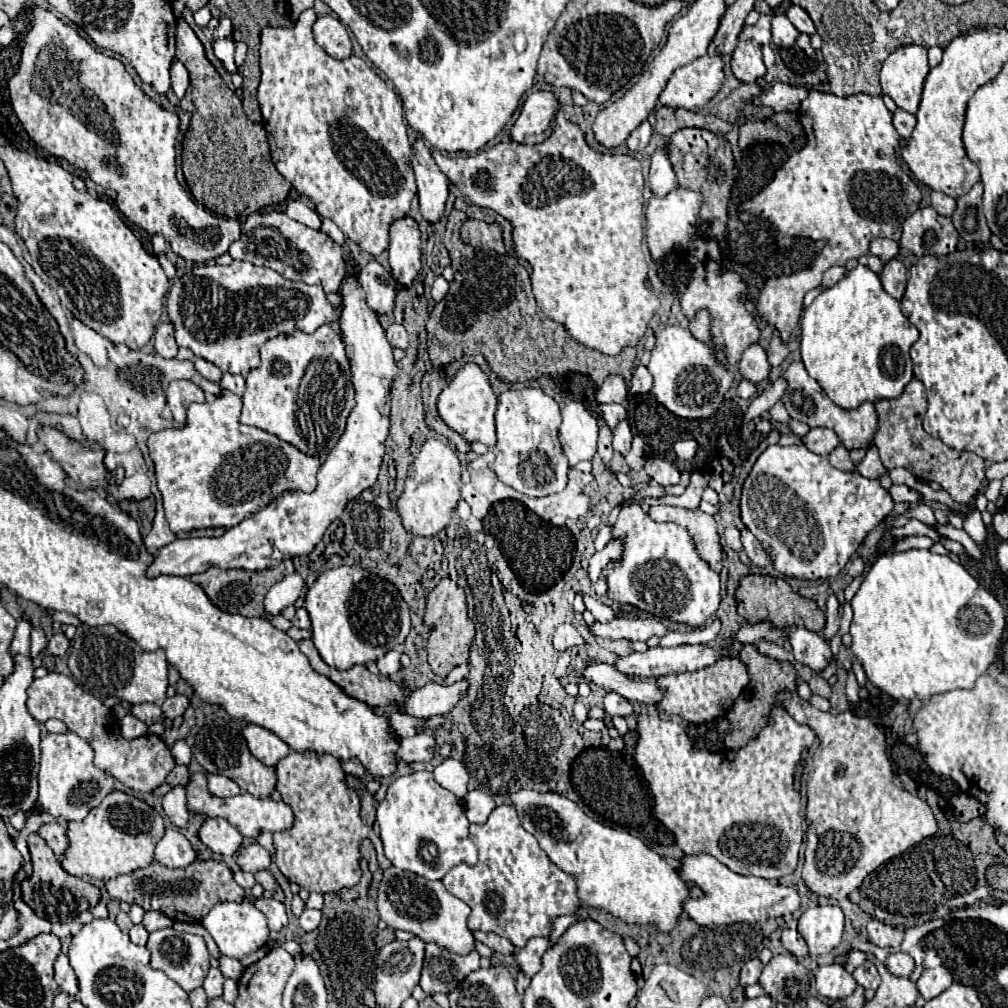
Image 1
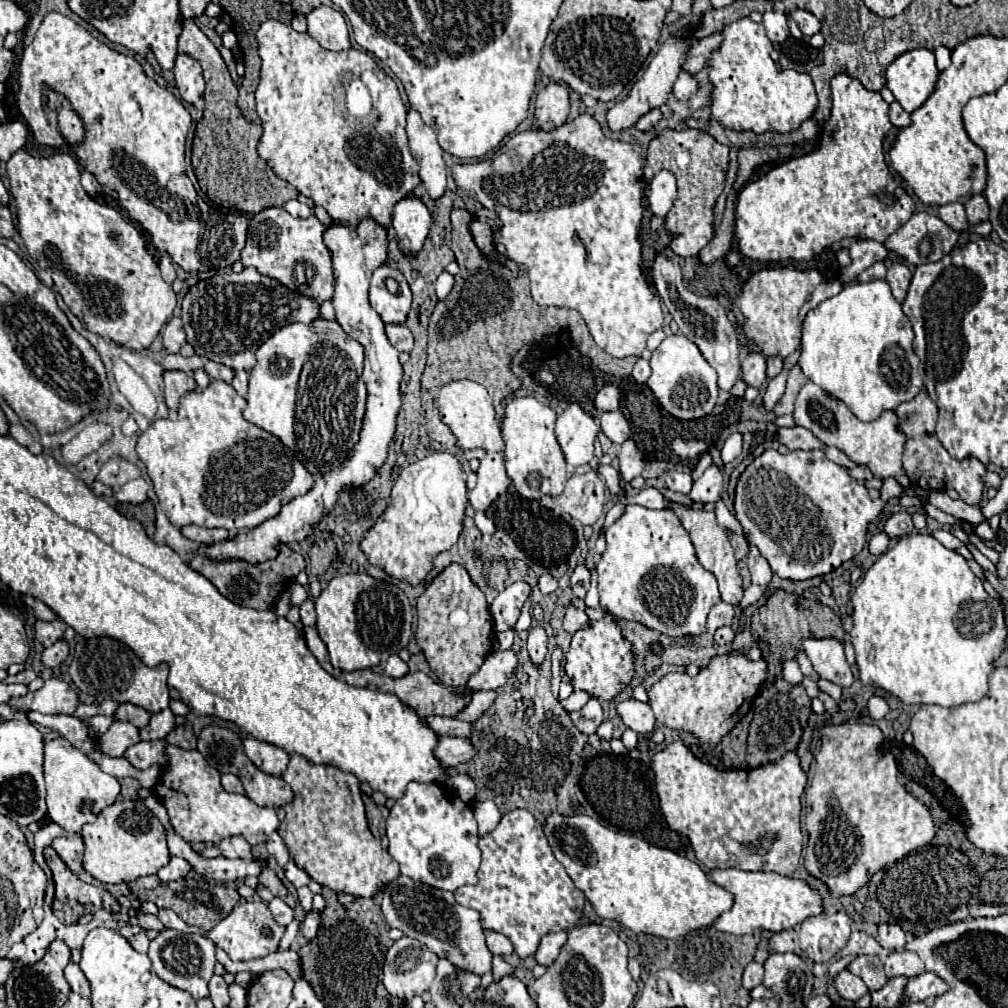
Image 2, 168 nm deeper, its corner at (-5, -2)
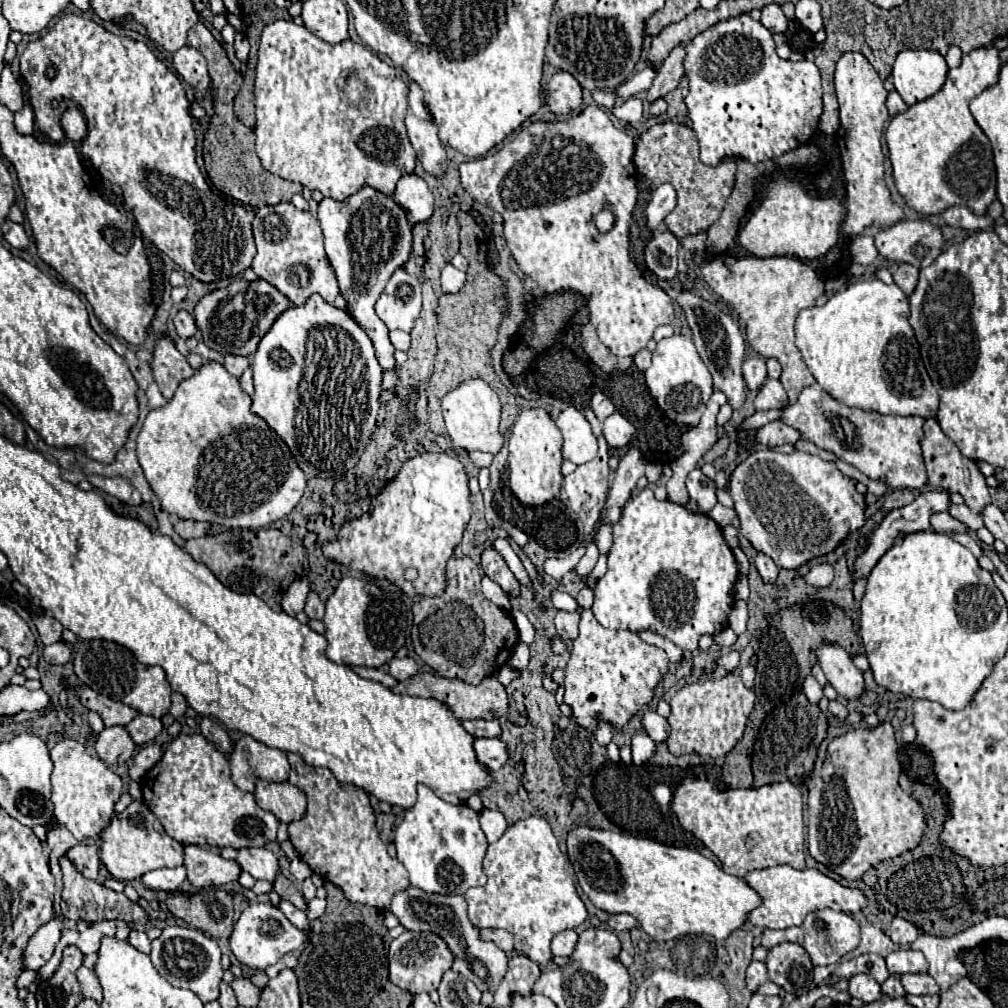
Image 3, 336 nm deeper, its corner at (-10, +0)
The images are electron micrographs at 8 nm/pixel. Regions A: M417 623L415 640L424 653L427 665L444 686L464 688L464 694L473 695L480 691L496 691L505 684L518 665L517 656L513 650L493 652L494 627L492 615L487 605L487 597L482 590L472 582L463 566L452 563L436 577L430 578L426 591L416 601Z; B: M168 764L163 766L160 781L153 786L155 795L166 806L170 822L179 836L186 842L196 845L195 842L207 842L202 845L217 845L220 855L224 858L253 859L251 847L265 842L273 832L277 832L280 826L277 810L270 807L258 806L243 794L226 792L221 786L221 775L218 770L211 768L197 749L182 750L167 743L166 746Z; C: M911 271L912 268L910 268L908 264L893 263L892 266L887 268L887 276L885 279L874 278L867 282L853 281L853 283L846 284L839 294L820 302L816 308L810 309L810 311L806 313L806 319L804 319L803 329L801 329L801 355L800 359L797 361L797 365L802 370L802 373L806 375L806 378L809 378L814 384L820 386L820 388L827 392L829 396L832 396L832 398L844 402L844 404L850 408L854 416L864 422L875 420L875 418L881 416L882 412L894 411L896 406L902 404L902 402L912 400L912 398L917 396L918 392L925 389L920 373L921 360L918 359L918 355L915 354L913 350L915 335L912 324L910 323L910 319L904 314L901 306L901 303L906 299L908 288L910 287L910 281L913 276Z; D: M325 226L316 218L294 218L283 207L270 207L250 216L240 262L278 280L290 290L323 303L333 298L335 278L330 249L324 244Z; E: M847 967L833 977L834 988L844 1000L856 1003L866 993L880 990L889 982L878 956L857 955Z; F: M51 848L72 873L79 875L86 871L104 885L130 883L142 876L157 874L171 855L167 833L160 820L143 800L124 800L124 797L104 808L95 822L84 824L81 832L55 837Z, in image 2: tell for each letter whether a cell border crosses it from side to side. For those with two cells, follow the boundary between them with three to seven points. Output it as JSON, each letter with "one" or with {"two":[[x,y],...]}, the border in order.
{"A":{"two":[[493,652],[467,680],[465,687]]},"B":{"two":[[217,845],[224,837],[238,834],[250,847]]},"C":{"two":[[885,279],[891,294],[900,303]]},"D":"one","E":{"two":[[847,969],[862,980],[869,992]]},"F":{"two":[[79,833],[84,846],[82,854],[82,867],[84,871]]}}

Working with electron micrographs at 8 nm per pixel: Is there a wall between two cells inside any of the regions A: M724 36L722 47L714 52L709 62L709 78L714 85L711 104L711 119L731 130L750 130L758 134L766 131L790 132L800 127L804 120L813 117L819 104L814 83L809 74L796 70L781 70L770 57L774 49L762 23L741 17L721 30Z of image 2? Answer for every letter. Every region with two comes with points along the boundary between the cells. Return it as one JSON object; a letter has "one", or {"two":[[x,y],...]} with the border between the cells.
{"A":"one"}

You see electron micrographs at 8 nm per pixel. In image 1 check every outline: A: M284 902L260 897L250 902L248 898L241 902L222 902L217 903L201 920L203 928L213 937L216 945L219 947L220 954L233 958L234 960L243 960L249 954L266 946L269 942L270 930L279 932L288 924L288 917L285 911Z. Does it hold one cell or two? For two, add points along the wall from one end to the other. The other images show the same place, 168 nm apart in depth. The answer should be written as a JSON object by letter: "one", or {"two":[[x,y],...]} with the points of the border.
{"A":{"two":[[254,902],[254,905],[266,918],[270,929]]}}

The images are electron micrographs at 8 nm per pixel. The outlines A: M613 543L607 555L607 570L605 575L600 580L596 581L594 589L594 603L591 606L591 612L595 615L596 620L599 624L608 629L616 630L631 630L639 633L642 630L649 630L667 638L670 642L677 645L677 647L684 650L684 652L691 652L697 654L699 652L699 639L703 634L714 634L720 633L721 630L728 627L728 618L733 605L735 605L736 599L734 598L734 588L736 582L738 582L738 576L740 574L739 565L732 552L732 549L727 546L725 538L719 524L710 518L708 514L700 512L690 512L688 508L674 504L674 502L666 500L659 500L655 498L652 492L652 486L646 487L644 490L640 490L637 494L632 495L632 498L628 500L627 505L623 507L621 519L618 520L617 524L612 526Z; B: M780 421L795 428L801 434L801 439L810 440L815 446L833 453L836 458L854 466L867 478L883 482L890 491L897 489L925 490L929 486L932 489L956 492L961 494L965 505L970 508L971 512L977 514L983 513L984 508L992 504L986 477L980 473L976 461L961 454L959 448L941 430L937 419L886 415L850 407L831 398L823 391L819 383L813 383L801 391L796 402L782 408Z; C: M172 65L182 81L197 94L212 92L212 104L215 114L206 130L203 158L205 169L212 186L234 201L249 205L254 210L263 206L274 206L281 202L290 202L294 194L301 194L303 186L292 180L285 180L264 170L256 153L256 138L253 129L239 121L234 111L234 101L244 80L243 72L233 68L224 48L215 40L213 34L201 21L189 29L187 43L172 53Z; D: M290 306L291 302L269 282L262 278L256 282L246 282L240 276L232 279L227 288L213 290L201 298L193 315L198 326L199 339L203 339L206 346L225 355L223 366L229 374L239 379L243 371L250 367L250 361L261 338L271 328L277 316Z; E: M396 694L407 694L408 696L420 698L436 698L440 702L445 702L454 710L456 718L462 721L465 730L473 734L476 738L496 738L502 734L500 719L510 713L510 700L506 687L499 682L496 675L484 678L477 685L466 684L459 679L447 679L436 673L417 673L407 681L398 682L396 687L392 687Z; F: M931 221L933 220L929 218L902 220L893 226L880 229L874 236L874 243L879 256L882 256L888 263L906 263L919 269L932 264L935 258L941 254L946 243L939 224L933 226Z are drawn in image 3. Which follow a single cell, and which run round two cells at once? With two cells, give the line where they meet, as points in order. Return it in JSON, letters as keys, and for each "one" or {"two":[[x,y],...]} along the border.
{"A":"one","B":{"two":[[925,419],[922,426],[923,436],[920,448],[925,464],[928,485]]},"C":{"two":[[186,45],[194,47],[204,58],[210,77],[210,88]]},"D":{"two":[[225,355],[228,353],[245,355],[250,360]]},"E":{"two":[[498,720],[472,718],[462,721]]},"F":"one"}

